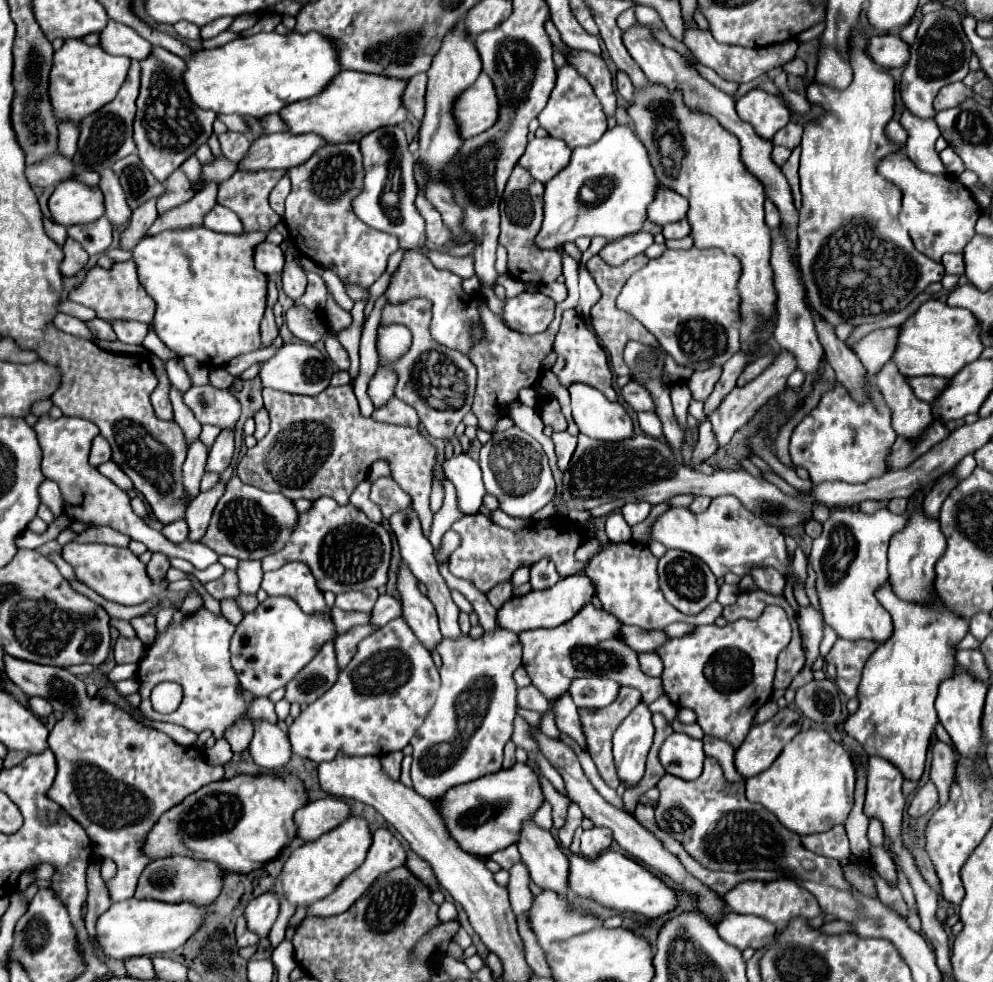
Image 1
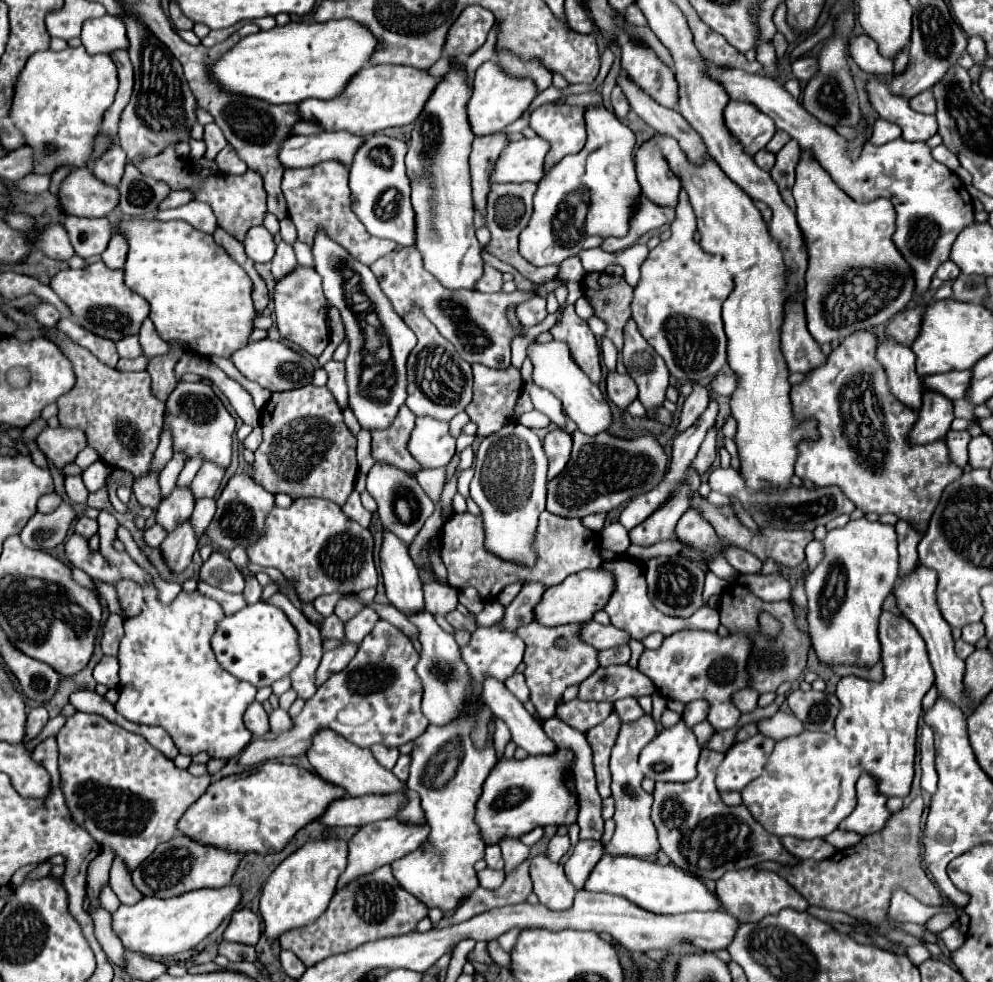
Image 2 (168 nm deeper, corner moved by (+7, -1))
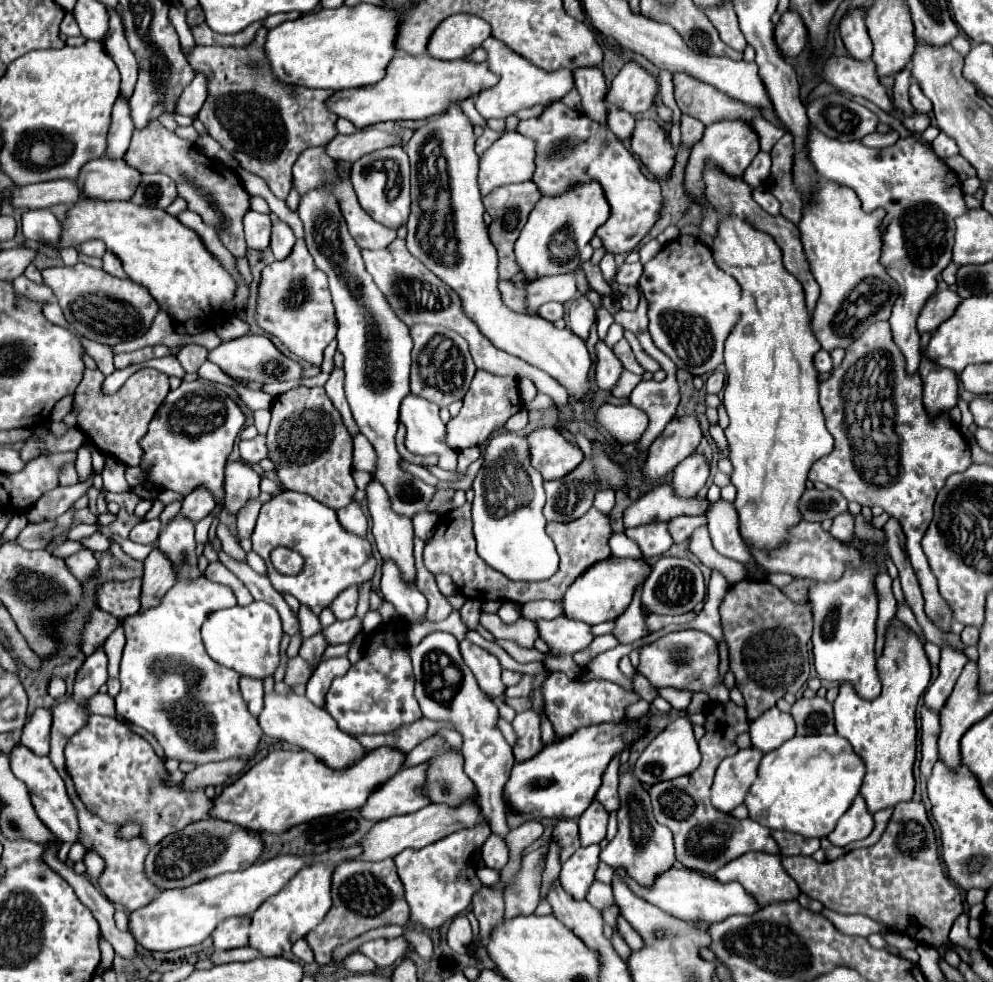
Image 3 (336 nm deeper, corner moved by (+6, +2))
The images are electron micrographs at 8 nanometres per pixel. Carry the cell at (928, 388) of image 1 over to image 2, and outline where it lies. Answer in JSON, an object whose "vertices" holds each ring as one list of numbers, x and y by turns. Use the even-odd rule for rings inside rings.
{"vertices":[[949,371,949,373,941,373,941,375,929,375,925,377,925,387,931,391,939,391,943,393,947,399,955,401,967,395,969,391,969,383,971,383,971,371]]}

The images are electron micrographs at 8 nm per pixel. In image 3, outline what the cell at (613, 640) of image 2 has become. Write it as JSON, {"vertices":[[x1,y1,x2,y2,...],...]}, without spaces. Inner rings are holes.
{"vertices":[[558,616,554,620,540,620,538,628,540,638,544,638,550,646,550,656,544,658,546,668,550,668,552,672,560,670,572,680,578,678,582,672,580,666,572,660,572,654,588,648,594,640,590,624]]}

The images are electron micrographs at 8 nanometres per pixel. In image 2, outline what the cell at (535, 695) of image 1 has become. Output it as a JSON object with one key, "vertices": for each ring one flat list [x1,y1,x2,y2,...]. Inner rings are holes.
{"vertices":[[513,673,507,681,505,681,505,687,523,703,523,701,529,701,529,689,525,685,525,677,521,673]]}

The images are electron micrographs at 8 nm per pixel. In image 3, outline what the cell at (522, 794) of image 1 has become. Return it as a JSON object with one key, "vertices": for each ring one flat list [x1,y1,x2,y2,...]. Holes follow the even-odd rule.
{"vertices":[[600,724,580,728,568,738,562,738,554,744,546,744,536,756,514,764,510,778,504,786,504,800,508,808,516,814,530,814,534,818,578,818,588,808,590,800,594,800,598,784,602,782,602,772,612,760,612,756,620,754,626,744,632,744,636,738,640,738,642,732,644,730,638,724]]}

